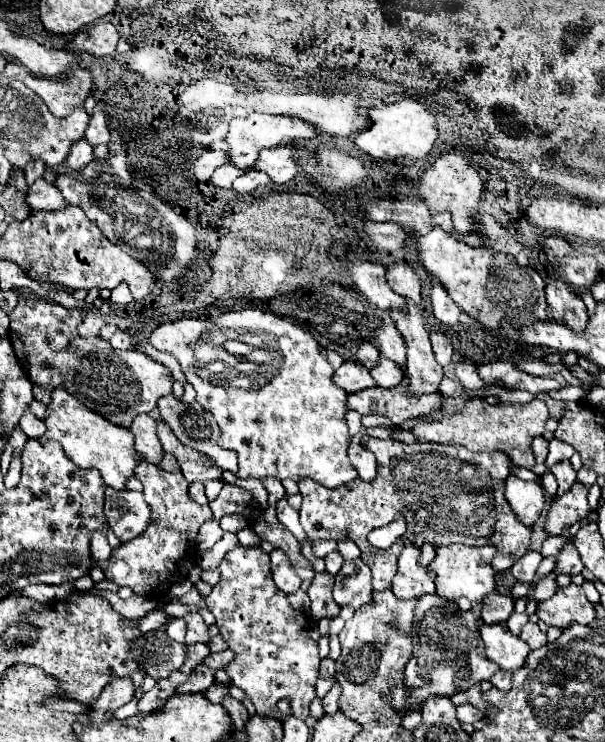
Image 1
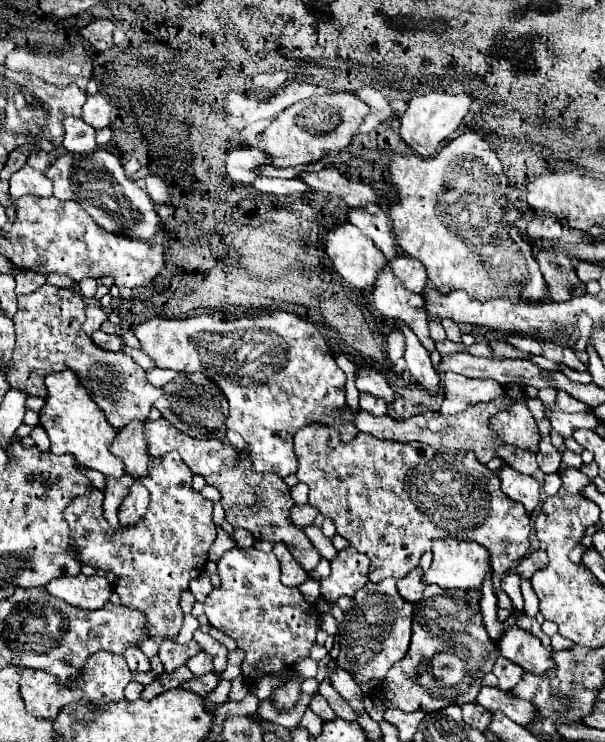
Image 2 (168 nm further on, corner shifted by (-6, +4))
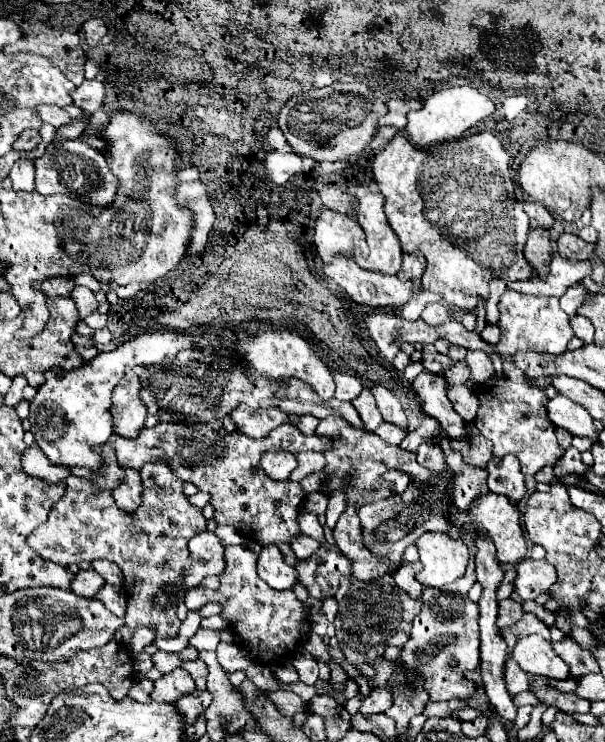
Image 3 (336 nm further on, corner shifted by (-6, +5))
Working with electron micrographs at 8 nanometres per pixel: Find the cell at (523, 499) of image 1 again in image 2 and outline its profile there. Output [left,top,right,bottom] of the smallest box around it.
[497,465,539,513]

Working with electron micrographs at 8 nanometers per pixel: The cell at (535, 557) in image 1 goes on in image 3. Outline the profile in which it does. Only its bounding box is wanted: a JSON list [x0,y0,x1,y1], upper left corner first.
[515,558,555,600]

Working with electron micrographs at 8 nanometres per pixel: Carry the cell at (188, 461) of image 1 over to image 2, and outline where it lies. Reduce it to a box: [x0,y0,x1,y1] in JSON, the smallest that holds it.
[145,419,319,569]

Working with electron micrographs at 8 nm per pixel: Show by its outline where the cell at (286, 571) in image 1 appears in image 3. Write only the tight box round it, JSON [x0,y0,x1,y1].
[257,546,297,590]

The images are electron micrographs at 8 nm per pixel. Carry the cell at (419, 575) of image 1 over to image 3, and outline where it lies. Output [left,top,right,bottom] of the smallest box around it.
[393,564,423,600]

